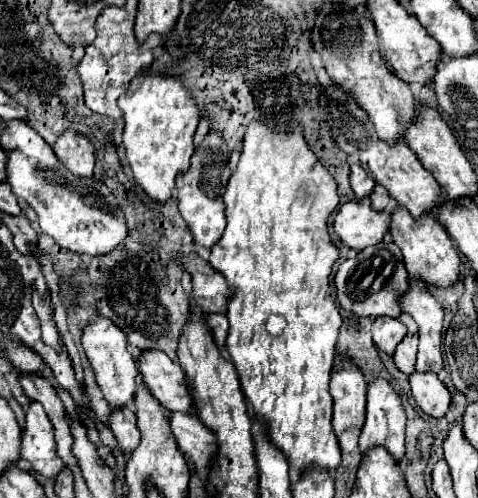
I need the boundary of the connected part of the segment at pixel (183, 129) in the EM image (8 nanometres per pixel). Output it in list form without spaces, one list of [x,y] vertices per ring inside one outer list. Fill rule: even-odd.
[[[150,72],[132,80],[126,94],[118,98],[118,108],[124,114],[122,142],[134,172],[134,182],[152,202],[166,204],[174,196],[176,176],[188,170],[194,154],[192,138],[200,120],[200,110],[192,94],[180,82]]]

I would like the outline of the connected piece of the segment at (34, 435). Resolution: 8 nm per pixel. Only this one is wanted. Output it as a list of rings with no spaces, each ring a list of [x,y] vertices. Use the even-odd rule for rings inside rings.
[[[30,402],[26,410],[26,426],[22,430],[20,458],[30,462],[34,472],[48,478],[56,478],[58,472],[64,468],[62,460],[56,454],[54,428],[42,404],[38,402]]]

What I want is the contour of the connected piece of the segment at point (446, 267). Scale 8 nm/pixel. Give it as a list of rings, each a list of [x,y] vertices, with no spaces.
[[[396,206],[396,210],[390,214],[390,234],[392,242],[400,248],[404,266],[410,276],[420,276],[426,284],[438,284],[438,286],[450,286],[452,282],[458,280],[458,252],[444,230],[444,226],[432,216],[432,214],[422,214],[418,220],[404,208]]]

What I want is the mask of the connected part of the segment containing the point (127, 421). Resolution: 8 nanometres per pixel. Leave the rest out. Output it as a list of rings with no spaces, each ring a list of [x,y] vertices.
[[[126,408],[126,412],[114,412],[110,418],[110,430],[114,438],[118,440],[118,446],[124,454],[132,454],[134,448],[140,444],[140,430],[136,426],[136,414],[130,412],[132,408]]]

